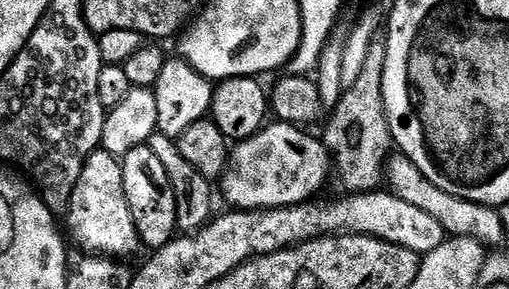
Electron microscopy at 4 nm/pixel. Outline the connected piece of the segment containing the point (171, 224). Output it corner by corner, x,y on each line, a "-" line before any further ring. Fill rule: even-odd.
141,144
131,150
121,160
123,170
123,190
133,215
132,227
140,236
142,245
149,250
158,250
167,246
178,231
177,194
168,180
168,172
154,150
148,144

